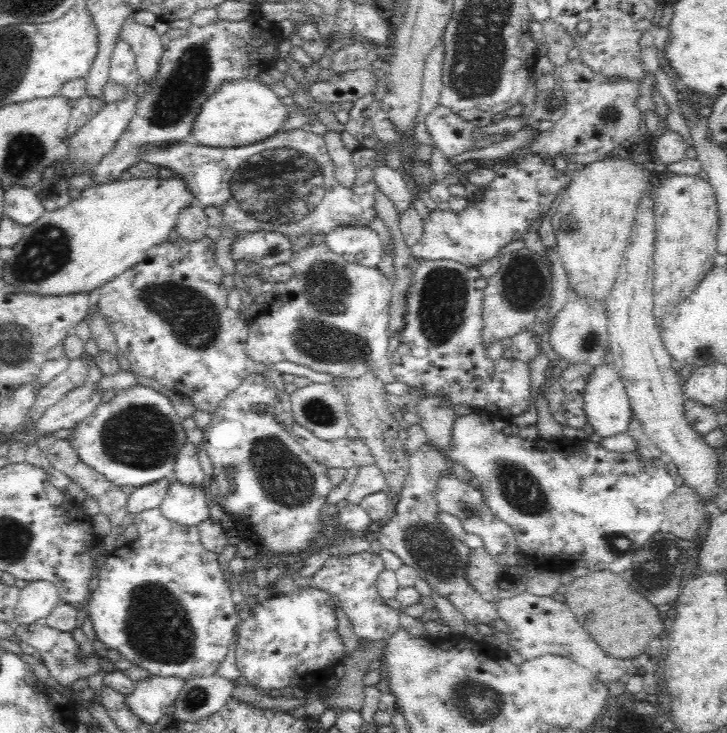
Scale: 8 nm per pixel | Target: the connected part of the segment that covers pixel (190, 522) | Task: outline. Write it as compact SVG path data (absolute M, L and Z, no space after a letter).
M172 475L168 479L168 492L158 507L164 517L181 526L197 526L209 517L211 506L204 486L189 486Z

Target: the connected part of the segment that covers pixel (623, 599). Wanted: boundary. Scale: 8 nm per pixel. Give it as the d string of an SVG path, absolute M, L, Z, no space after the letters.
M609 570L589 572L575 578L563 595L565 605L574 614L576 622L587 630L589 637L610 658L636 658L644 654L648 642L662 632L662 622L658 620L656 608L648 600L640 598L622 580L622 576L614 576Z

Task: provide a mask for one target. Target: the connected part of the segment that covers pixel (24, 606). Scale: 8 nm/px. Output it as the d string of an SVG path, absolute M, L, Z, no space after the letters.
M43 580L29 583L20 592L13 626L43 622L51 610L60 605L61 598L54 583Z

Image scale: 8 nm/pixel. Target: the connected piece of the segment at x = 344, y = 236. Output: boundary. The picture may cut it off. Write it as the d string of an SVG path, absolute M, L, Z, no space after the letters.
M340 226L325 235L325 245L349 264L377 268L383 260L383 245L371 228Z

